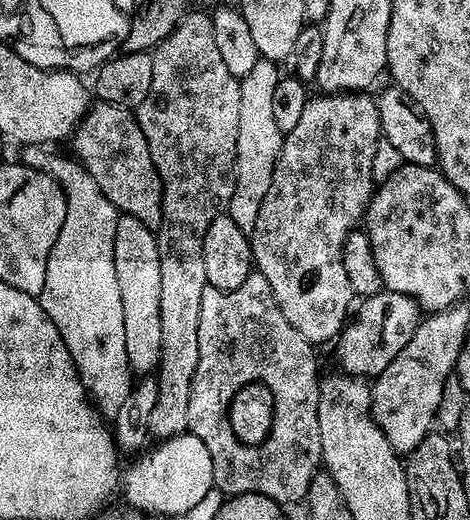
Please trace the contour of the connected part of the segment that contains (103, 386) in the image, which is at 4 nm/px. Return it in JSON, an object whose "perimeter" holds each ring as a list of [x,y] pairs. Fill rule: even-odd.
{"perimeter":[[[24,147],[22,162],[25,167],[33,167],[58,181],[58,185],[68,198],[66,225],[62,225],[62,233],[58,237],[58,245],[54,245],[54,253],[50,253],[50,261],[46,269],[46,289],[38,296],[41,305],[46,309],[50,321],[58,325],[58,333],[62,333],[62,341],[66,341],[66,349],[70,349],[70,357],[74,357],[74,365],[84,382],[84,388],[99,414],[105,420],[115,420],[133,391],[134,376],[130,357],[126,353],[126,313],[122,313],[122,289],[118,289],[118,269],[114,261],[114,249],[118,237],[118,221],[121,214],[116,206],[98,189],[98,181],[90,177],[88,170],[75,158],[67,159],[64,155],[55,155],[55,150],[44,147]]]}

